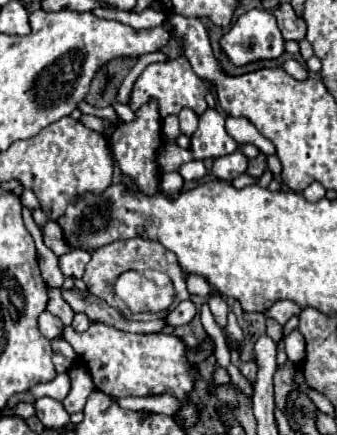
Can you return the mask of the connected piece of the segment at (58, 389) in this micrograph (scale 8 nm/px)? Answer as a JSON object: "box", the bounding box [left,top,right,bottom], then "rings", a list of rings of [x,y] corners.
{"box":[27,371,71,403],"rings":[[[65,371],[65,373],[59,373],[53,381],[43,383],[43,385],[35,385],[31,391],[27,391],[27,403],[35,401],[39,397],[45,397],[45,395],[47,397],[53,397],[57,401],[63,401],[67,397],[69,389],[71,389],[71,377]]]}

